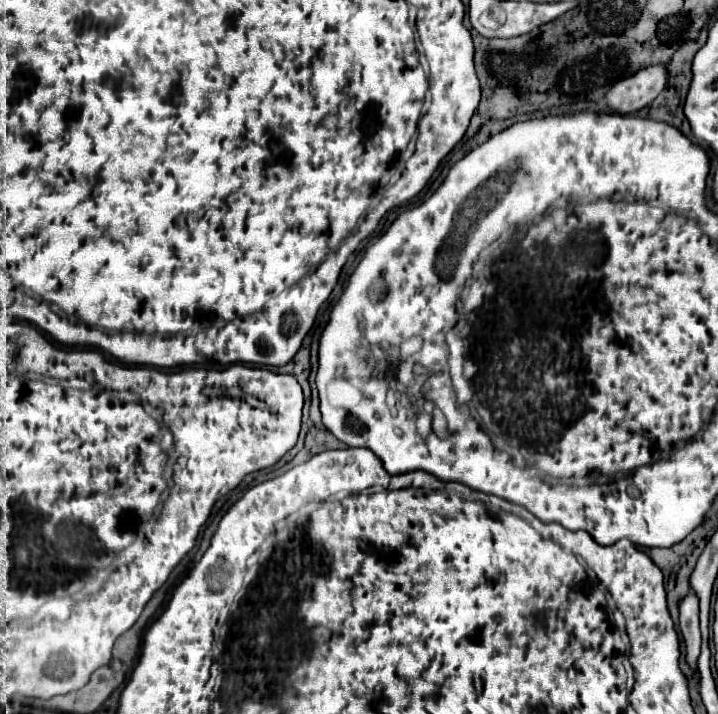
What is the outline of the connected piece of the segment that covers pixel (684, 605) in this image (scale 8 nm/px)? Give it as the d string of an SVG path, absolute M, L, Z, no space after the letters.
M690 589L680 603L680 631L686 641L688 663L696 667L696 659L700 653L700 627L698 627L698 597L696 591Z

